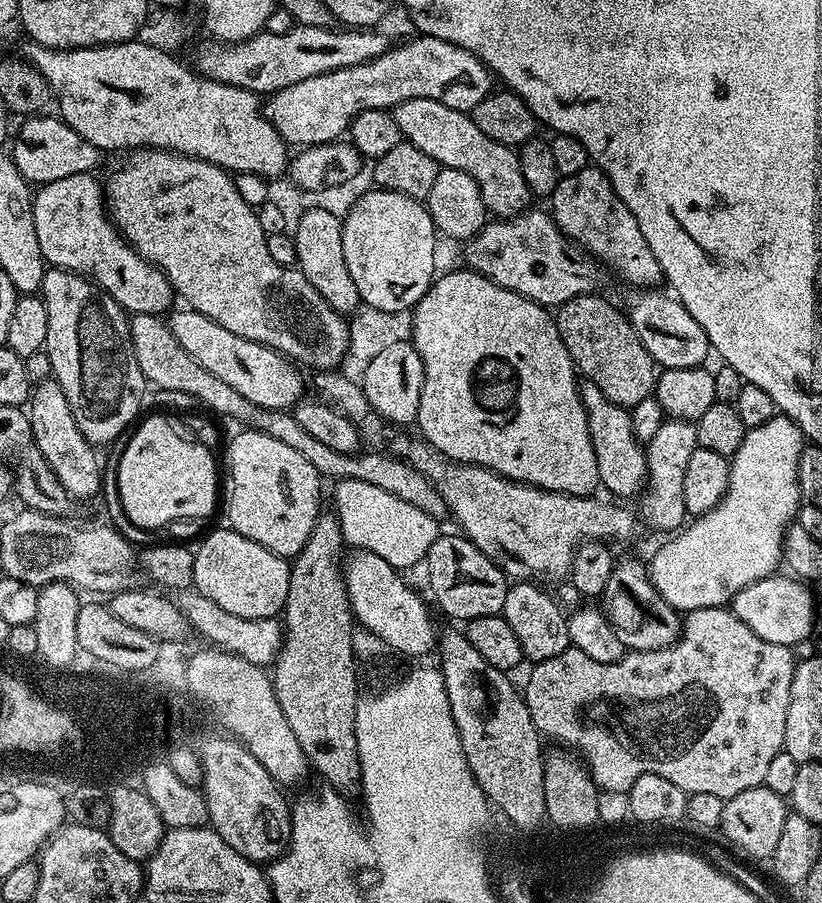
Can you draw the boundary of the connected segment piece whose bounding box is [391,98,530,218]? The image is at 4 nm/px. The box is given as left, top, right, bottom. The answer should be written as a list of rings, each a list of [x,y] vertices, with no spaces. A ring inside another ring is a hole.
[[[410,98],[396,105],[391,113],[407,143],[418,146],[422,154],[430,154],[441,168],[465,171],[477,182],[482,202],[493,217],[518,216],[529,207],[530,193],[526,178],[522,178],[519,155],[506,145],[494,142],[494,138],[486,138],[486,134],[474,126],[469,113],[442,106],[442,102],[430,98]]]

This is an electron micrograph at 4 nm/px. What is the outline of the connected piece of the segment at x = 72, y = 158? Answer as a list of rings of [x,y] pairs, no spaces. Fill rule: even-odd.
[[[38,114],[29,117],[20,128],[17,136],[13,137],[10,155],[19,172],[30,184],[39,186],[68,178],[73,174],[93,173],[102,157],[101,149],[86,142],[63,119],[55,115]]]

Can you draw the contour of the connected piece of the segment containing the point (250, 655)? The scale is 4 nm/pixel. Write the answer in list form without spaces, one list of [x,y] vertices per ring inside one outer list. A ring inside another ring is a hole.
[[[184,590],[175,597],[180,607],[180,613],[185,618],[187,627],[192,628],[209,645],[223,648],[230,654],[238,654],[238,658],[246,658],[261,666],[268,666],[280,655],[280,646],[284,642],[284,630],[279,619],[267,616],[266,618],[238,618],[238,614],[229,614],[210,602],[202,593],[195,590]]]

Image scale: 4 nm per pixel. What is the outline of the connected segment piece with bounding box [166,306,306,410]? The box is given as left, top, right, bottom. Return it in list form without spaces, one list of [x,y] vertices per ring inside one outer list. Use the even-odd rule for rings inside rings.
[[[184,306],[181,309],[181,312],[173,311],[167,317],[168,328],[174,334],[178,346],[182,346],[182,350],[186,350],[186,354],[190,354],[190,358],[194,358],[198,366],[210,370],[214,378],[222,378],[222,382],[238,390],[242,398],[263,408],[288,410],[305,399],[303,378],[280,353],[265,344],[250,342],[246,338],[238,338],[238,334],[230,334],[226,326],[218,326],[218,322],[206,318],[206,314],[195,312],[193,308]]]

